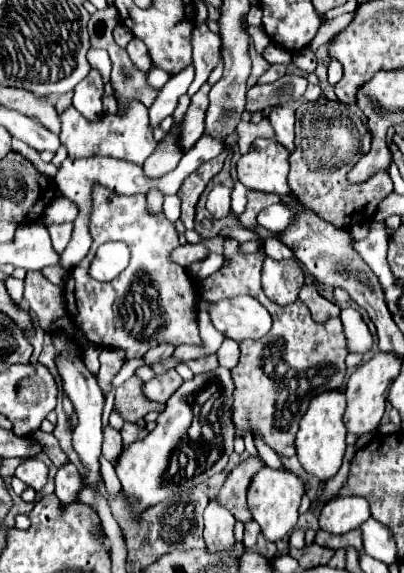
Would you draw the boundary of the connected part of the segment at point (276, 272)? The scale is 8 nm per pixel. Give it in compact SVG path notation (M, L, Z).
M264 259L262 265L262 289L266 297L278 305L288 305L298 299L298 291L304 285L304 271L294 259L274 261Z

